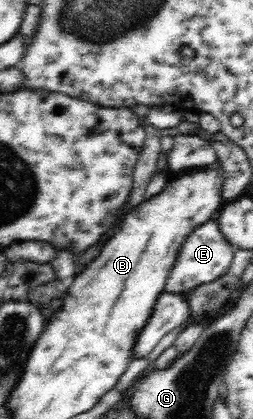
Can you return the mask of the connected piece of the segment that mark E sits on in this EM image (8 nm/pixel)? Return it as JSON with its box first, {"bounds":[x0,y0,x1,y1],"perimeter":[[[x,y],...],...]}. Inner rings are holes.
{"bounds":[162,218,235,294],"perimeter":[[[215,218],[203,222],[188,234],[181,244],[162,293],[179,294],[185,290],[218,280],[231,267],[234,251],[235,249],[222,236]]]}

